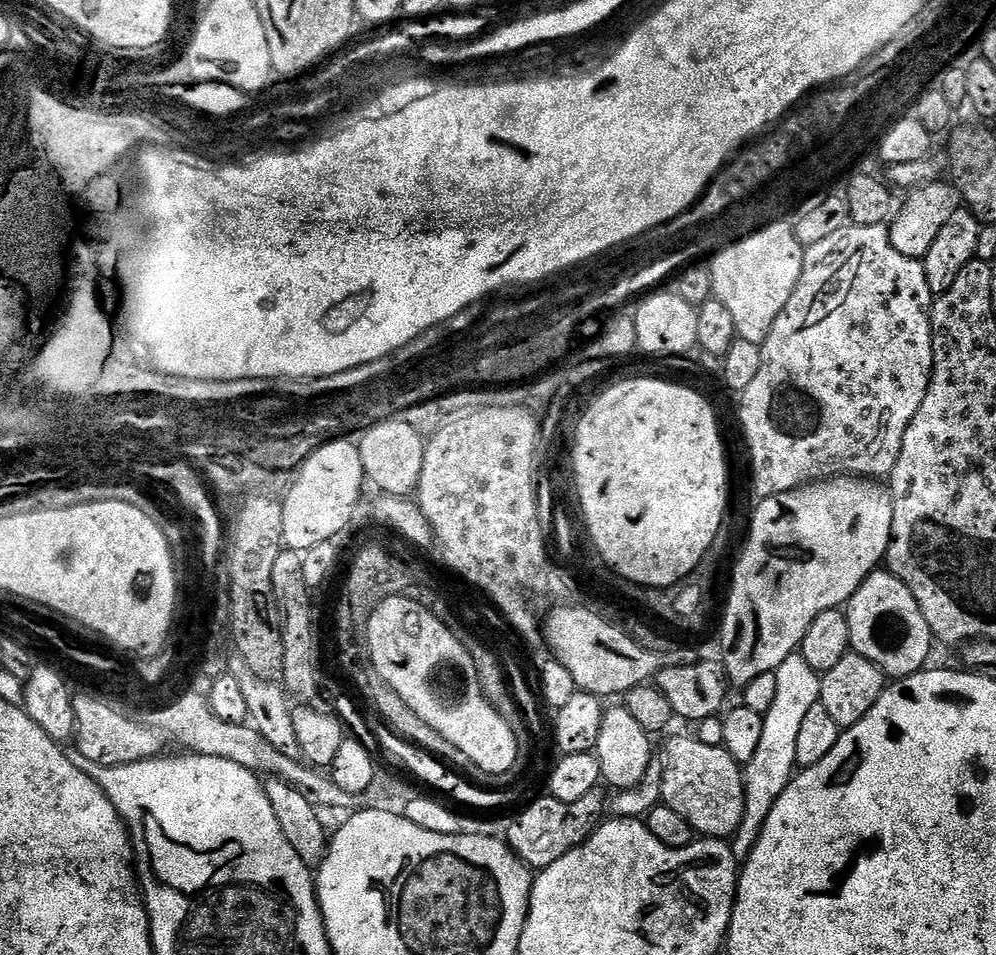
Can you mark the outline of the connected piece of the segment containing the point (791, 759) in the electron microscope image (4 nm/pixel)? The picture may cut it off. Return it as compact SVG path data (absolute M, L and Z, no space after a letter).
M799 654L786 658L776 668L778 678L778 691L774 697L774 706L764 713L762 738L758 742L758 751L748 764L743 765L744 773L744 813L742 822L738 826L735 836L731 837L732 853L738 862L743 862L754 850L758 838L762 838L762 826L766 826L766 818L770 818L770 810L774 810L774 802L782 798L786 786L792 781L798 765L798 733L802 721L810 706L820 703L821 673L816 672Z

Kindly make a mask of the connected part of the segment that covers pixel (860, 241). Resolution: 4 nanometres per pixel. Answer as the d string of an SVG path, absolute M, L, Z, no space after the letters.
M852 222L849 223L847 228L838 230L835 234L830 234L830 238L826 238L817 244L807 245L804 254L804 273L802 274L802 278L794 290L794 294L790 294L790 302L786 302L786 310L782 310L782 314L778 314L778 322L774 322L770 334L765 338L764 343L760 345L761 366L758 374L754 377L754 382L751 382L750 386L747 386L744 392L739 393L738 396L738 400L740 400L740 424L744 427L744 440L748 443L749 454L752 455L752 488L757 492L757 497L763 498L782 494L784 491L792 491L795 488L814 484L817 481L830 480L833 477L891 477L894 466L898 462L898 454L902 454L902 438L906 438L906 430L910 426L914 414L918 414L918 406L922 406L922 398L926 398L926 390L932 381L932 367L934 366L934 342L932 341L933 303L934 297L930 290L930 282L926 282L924 261L915 260L898 251L895 244L892 243L891 231L883 223L873 222L870 225L858 225Z

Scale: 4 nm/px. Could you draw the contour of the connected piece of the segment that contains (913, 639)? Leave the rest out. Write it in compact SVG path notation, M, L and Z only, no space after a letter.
M875 570L862 582L846 604L850 626L851 651L870 658L888 678L913 676L929 663L934 637L926 614L918 606L914 594L887 570Z

